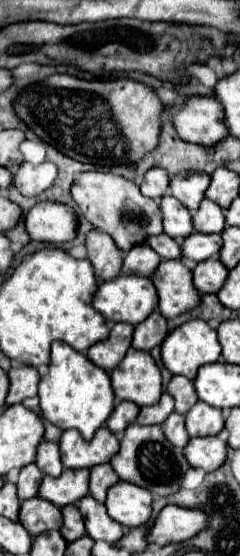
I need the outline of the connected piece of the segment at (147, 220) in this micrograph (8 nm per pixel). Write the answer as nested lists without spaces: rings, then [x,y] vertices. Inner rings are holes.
[[[82,172],[72,184],[72,196],[80,206],[82,214],[102,232],[110,234],[120,250],[128,252],[132,246],[146,242],[146,238],[162,234],[160,206],[156,200],[142,196],[136,182],[130,182],[118,174],[104,172]]]

